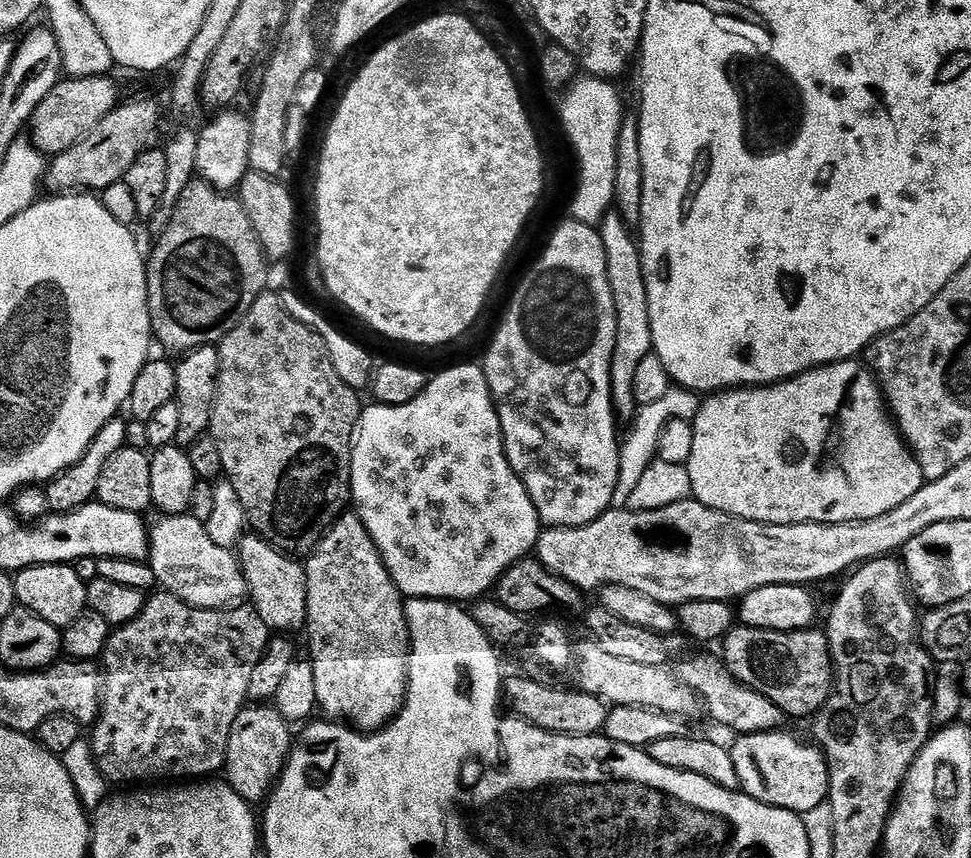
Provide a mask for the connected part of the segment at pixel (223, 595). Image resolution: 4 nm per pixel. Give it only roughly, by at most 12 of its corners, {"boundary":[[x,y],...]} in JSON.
{"boundary":[[191,514],[150,528],[150,567],[196,608],[248,596],[237,553]]}

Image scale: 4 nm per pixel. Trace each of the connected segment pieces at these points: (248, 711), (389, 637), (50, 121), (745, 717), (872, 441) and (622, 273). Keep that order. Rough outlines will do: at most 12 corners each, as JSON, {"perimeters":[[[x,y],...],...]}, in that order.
{"perimeters":[[[268,702],[234,718],[222,769],[263,805],[288,764],[293,729]],[[359,515],[307,557],[319,711],[384,727],[408,693],[406,600]],[[111,75],[62,78],[42,98],[30,139],[70,150],[118,103]],[[719,655],[679,661],[680,681],[733,733],[770,732],[786,713]],[[859,359],[709,395],[692,496],[878,518],[926,483]],[[619,210],[598,226],[616,311],[612,407],[635,421],[653,355],[640,246]]]}

